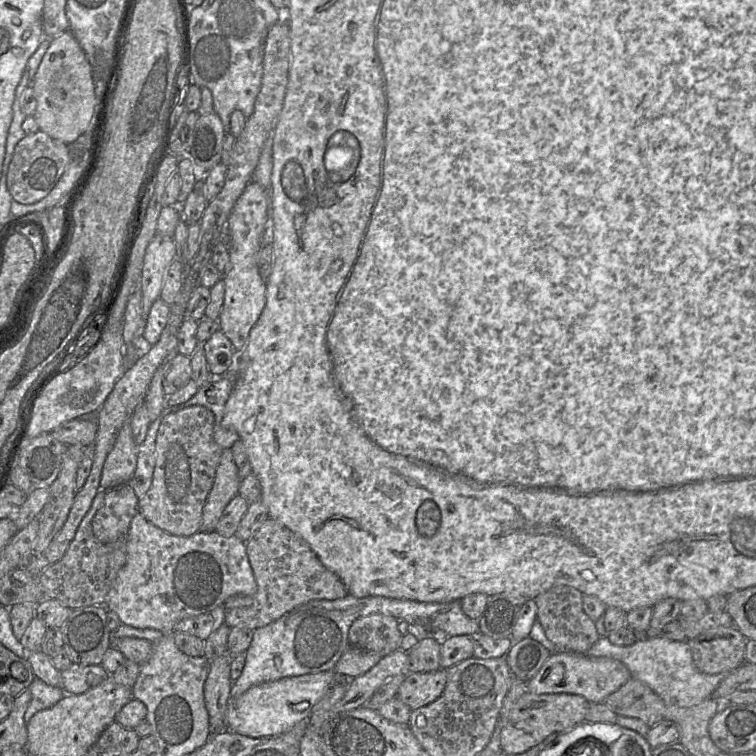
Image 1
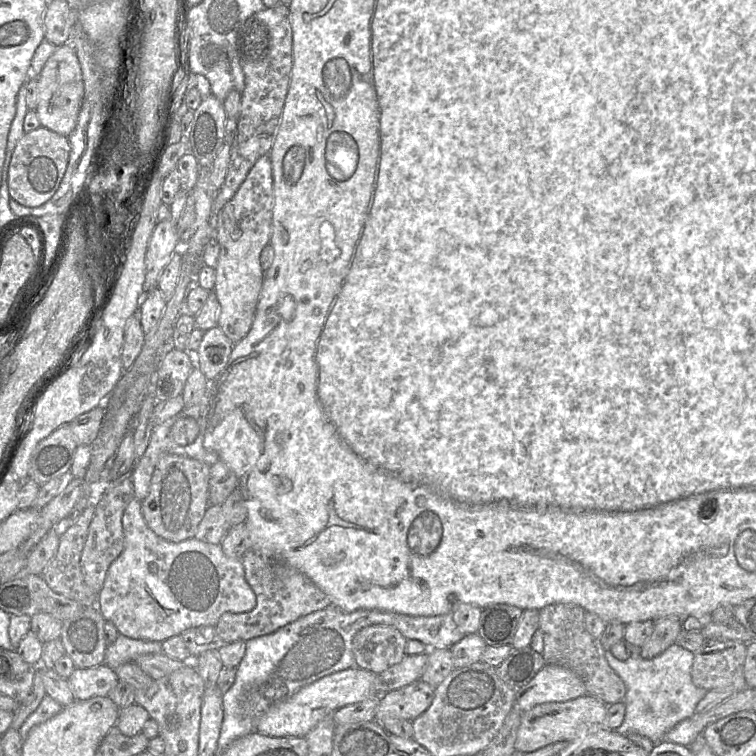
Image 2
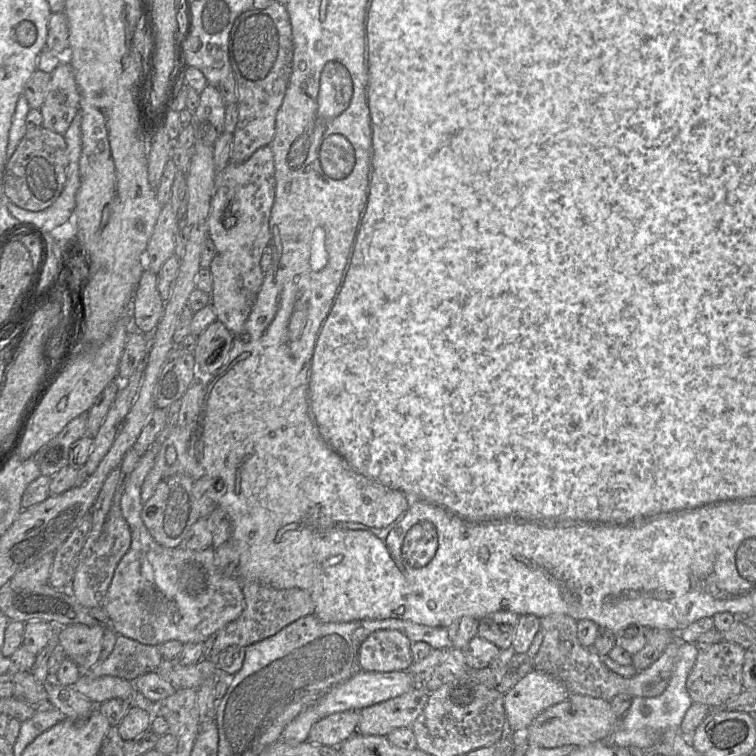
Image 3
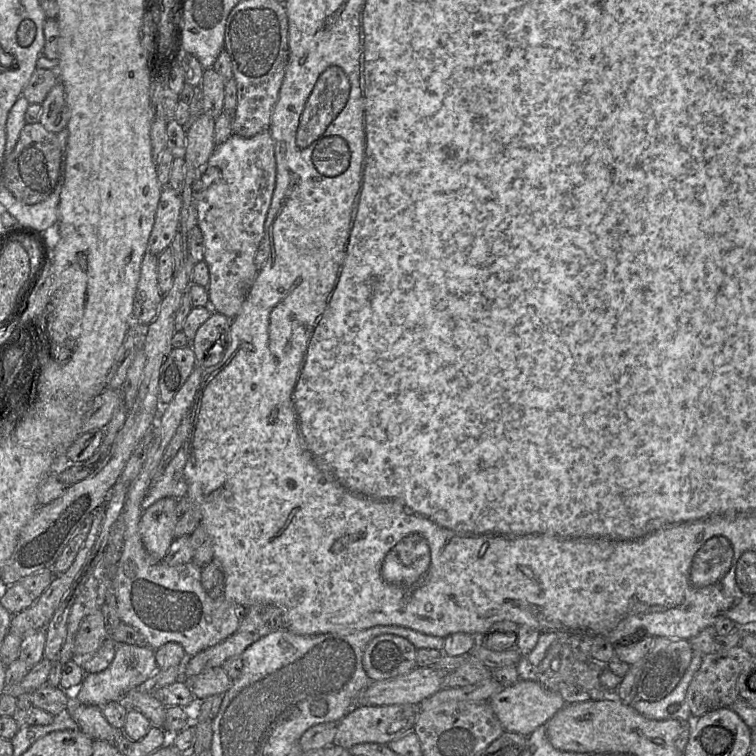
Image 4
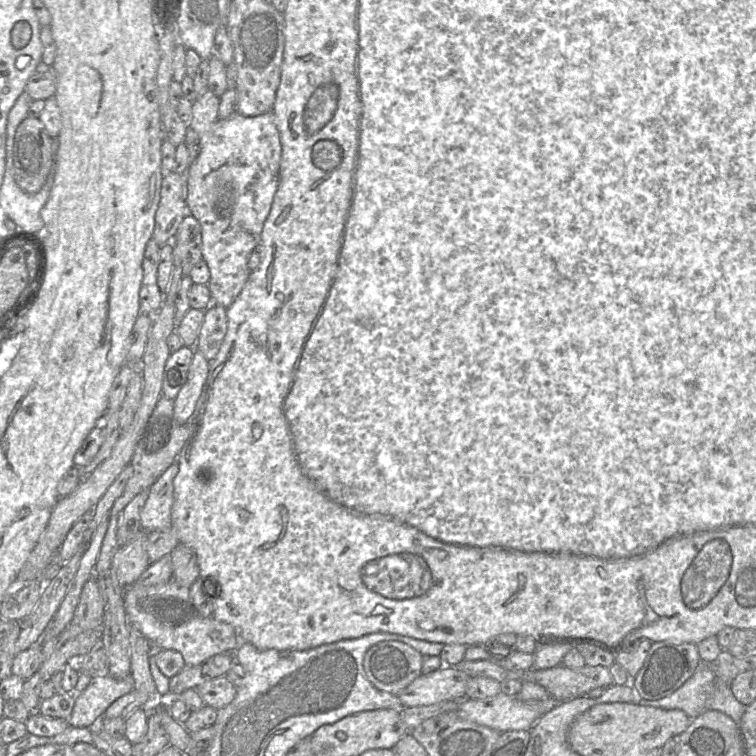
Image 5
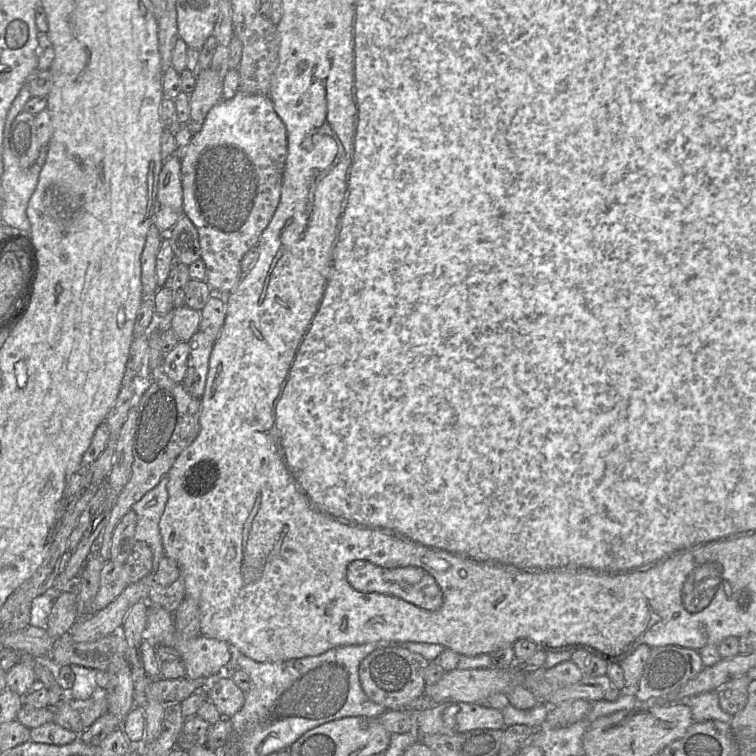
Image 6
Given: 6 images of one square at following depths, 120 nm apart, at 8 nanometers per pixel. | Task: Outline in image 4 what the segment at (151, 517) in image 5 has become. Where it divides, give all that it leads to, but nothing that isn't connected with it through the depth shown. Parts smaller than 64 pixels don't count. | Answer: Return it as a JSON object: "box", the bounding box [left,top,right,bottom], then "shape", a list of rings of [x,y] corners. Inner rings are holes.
{"box":[142,448,188,511],"shape":[[[180,448],[174,458],[167,465],[163,475],[149,488],[142,500],[142,511],[149,508],[158,500],[166,497],[181,500],[186,496],[188,484],[184,476],[187,461],[187,450]]]}

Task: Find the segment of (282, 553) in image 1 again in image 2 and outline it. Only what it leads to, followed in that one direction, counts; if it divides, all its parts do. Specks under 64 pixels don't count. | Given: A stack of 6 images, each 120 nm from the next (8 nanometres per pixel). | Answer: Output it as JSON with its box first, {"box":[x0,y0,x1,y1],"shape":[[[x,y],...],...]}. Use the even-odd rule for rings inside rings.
{"box":[215,549,331,647],"shape":[[[248,549],[241,558],[245,579],[256,595],[256,605],[248,612],[224,613],[215,626],[216,647],[218,643],[248,640],[275,632],[312,612],[331,604],[329,597],[308,577],[284,563],[270,560],[255,549]]]}

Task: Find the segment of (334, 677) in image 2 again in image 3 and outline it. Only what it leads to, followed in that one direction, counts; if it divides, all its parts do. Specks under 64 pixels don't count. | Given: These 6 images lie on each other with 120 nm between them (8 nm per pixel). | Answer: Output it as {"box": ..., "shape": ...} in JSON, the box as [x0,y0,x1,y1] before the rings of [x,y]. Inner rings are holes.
{"box":[282,670,415,744],"shape":[[[361,670],[346,682],[331,688],[320,700],[301,712],[285,727],[282,739],[290,744],[303,743],[308,739],[311,727],[319,720],[340,711],[361,710],[365,707],[400,696],[415,686],[413,677],[406,670],[393,672]]]}

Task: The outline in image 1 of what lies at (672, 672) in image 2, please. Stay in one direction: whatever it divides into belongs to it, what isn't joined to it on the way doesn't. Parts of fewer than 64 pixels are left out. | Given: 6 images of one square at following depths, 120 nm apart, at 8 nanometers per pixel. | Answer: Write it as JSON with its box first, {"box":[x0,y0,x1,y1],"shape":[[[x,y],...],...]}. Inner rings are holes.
{"box":[587,636,726,707],"shape":[[[607,636],[600,637],[587,651],[589,657],[609,657],[627,666],[631,678],[646,684],[665,704],[691,707],[710,698],[726,674],[705,674],[694,665],[687,641],[672,641],[659,636],[638,637],[630,646],[613,645]]]}

